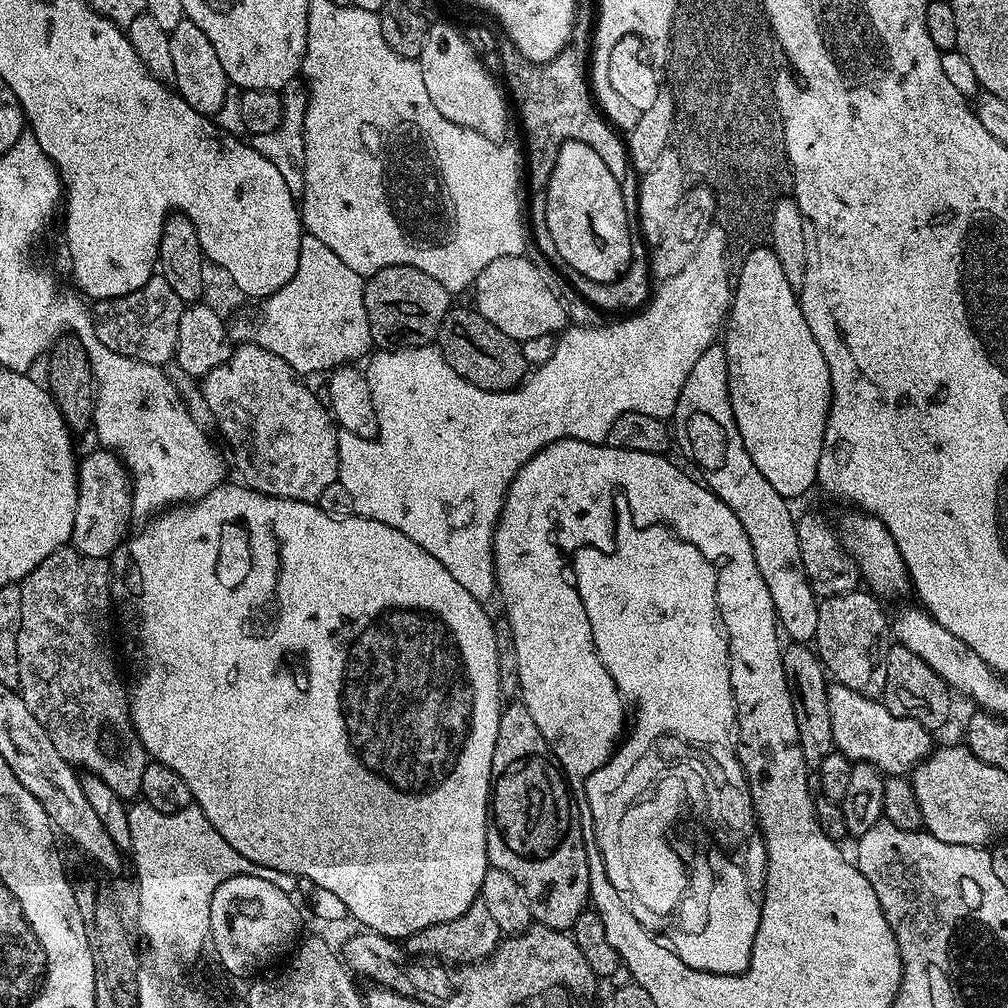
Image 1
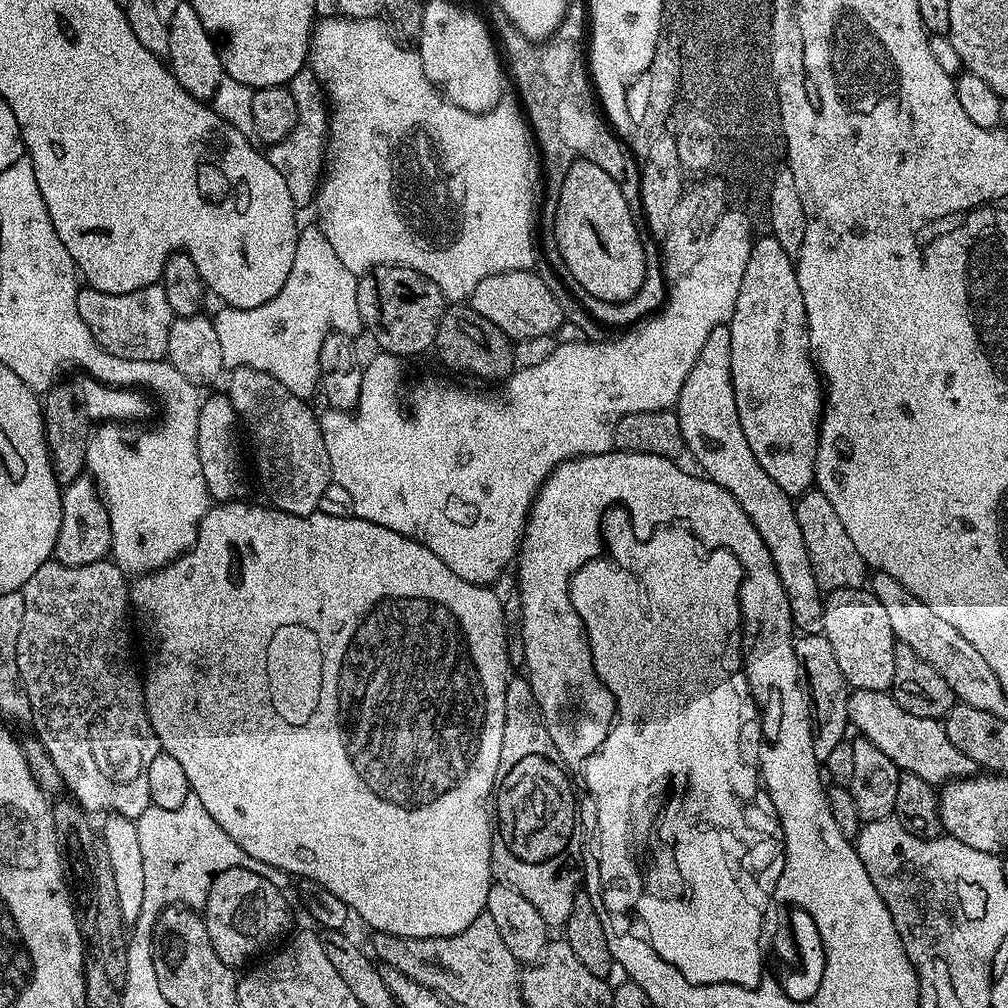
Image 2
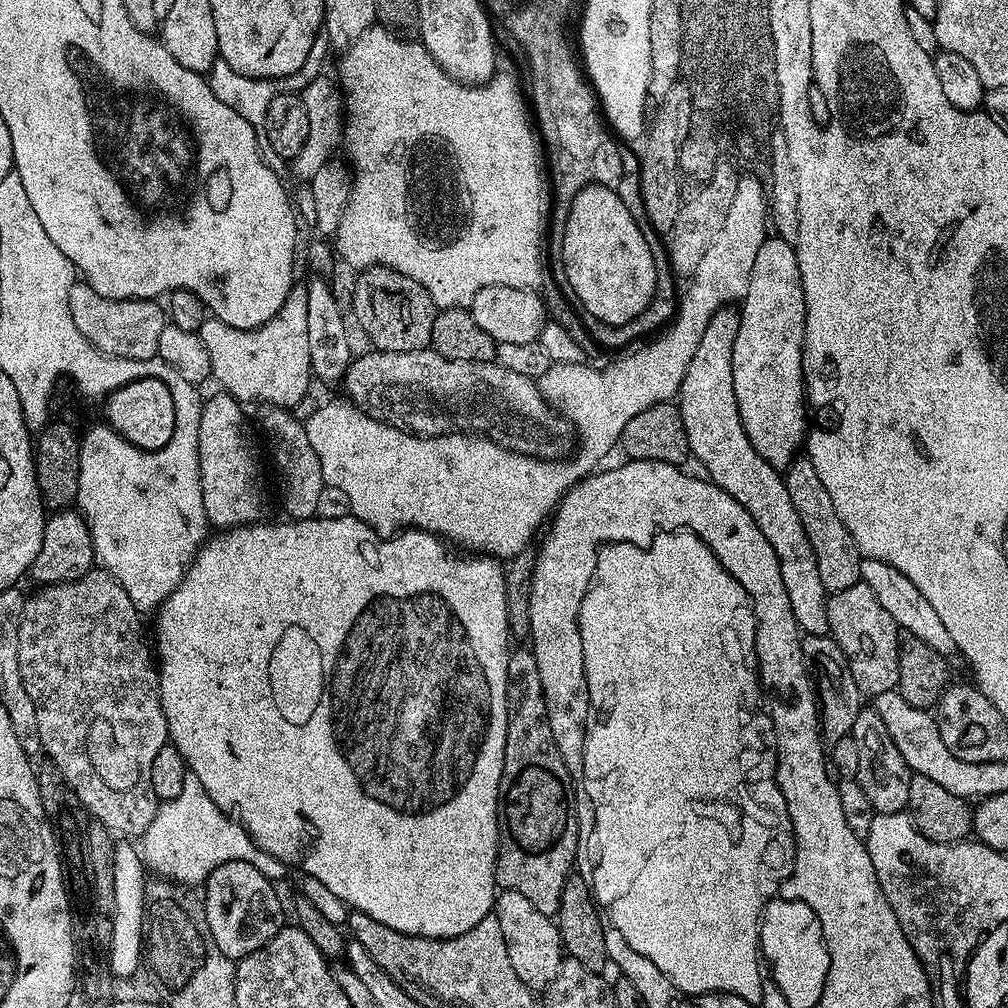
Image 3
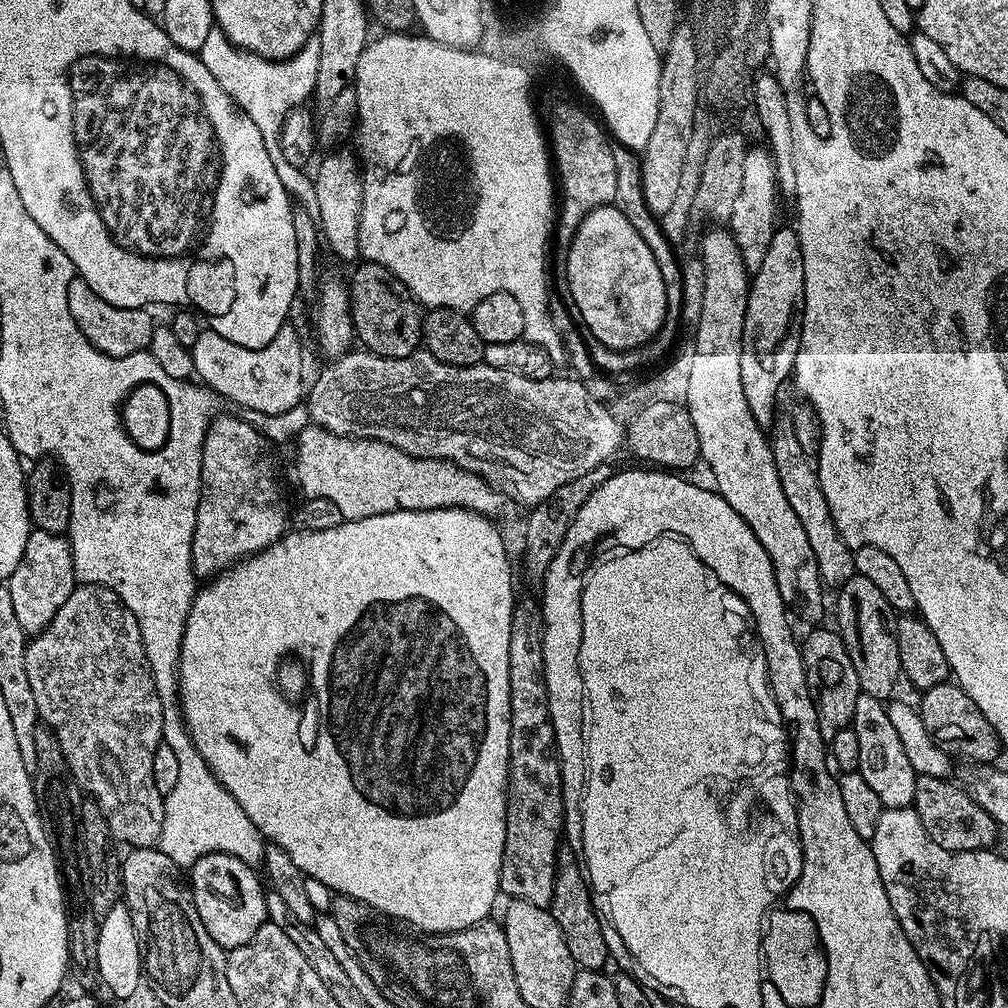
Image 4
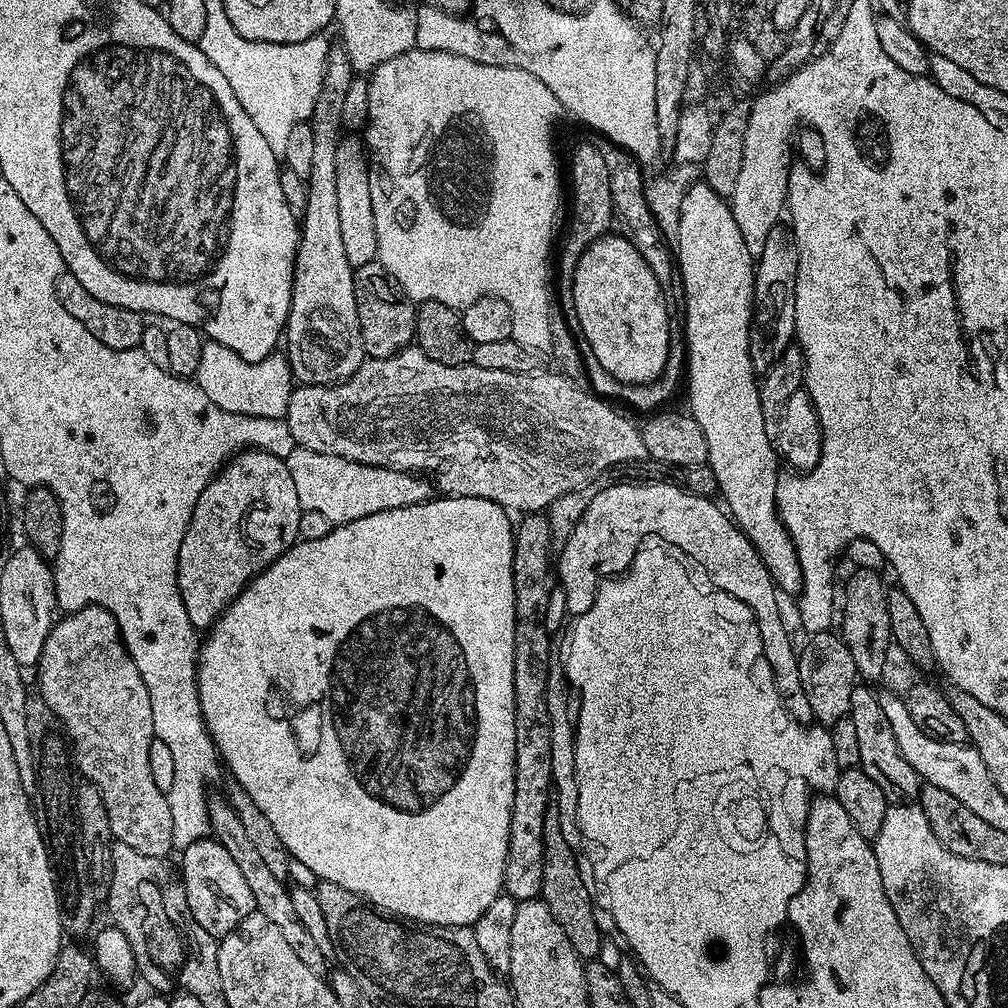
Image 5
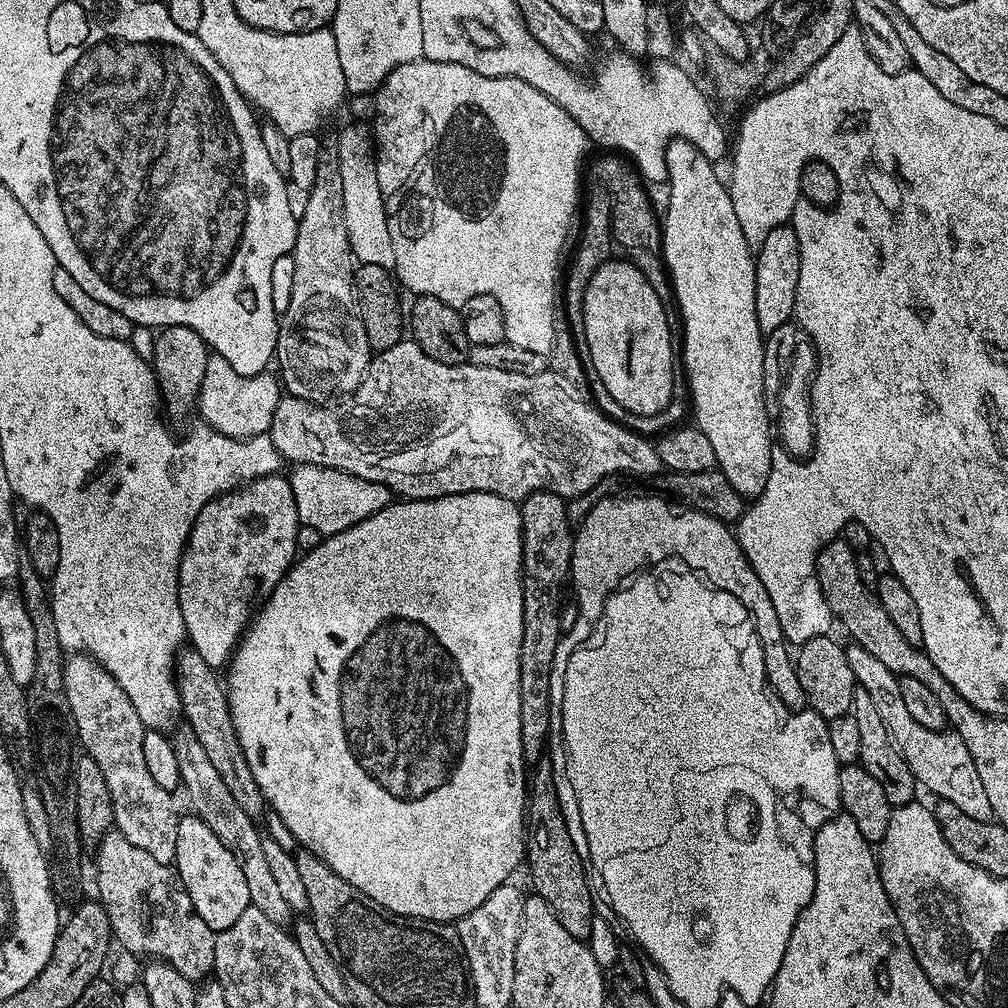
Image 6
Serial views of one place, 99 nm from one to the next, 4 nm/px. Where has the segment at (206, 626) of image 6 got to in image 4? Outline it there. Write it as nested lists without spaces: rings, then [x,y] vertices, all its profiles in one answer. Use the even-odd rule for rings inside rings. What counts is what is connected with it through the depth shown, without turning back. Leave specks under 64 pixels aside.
[[[217,415],[202,448],[200,501],[192,539],[192,573],[211,578],[239,560],[253,556],[289,531],[288,504],[276,477],[276,464],[268,455],[273,445],[247,419]]]

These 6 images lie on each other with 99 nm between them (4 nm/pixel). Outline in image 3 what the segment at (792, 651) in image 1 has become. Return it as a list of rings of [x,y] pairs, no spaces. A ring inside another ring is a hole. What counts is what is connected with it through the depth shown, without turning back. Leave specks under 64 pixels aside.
[[[831,635],[809,636],[800,640],[800,649],[804,655],[804,664],[816,689],[818,715],[820,718],[820,735],[825,745],[838,742],[838,738],[849,735],[862,707],[862,694],[848,669],[848,660],[842,654],[842,646],[833,640]],[[861,700],[861,701],[860,701]]]

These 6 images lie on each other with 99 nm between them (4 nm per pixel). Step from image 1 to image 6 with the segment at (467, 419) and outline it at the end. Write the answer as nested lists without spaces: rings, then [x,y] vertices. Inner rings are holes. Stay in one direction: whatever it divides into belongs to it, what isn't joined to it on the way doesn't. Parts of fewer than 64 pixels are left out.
[[[298,464],[291,469],[290,479],[294,490],[294,506],[298,506],[298,518],[301,524],[314,526],[323,536],[333,536],[382,510],[393,503],[394,494],[378,482],[346,474],[326,466]]]

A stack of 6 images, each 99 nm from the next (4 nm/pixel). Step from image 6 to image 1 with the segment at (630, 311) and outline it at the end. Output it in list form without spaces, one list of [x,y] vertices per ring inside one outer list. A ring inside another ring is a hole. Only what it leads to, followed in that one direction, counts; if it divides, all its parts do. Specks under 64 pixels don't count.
[[[577,140],[565,142],[558,150],[544,197],[550,238],[558,246],[560,260],[568,263],[575,275],[608,284],[624,274],[632,261],[634,232],[628,229],[630,214],[624,205],[619,179],[594,146]]]

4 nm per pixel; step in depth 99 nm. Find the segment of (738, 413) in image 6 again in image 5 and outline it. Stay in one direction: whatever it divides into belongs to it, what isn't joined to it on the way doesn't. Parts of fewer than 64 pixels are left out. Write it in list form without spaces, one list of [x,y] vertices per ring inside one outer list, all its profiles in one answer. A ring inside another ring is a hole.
[[[689,183],[686,187],[685,202],[685,222],[682,230],[678,234],[678,250],[674,254],[675,263],[678,265],[678,275],[684,281],[684,335],[686,337],[686,380],[688,376],[688,404],[690,414],[702,426],[702,434],[706,434],[706,450],[708,451],[708,462],[706,467],[714,474],[716,487],[719,495],[724,495],[722,504],[730,513],[735,525],[740,531],[746,534],[746,538],[758,550],[766,570],[772,575],[772,581],[776,583],[777,589],[781,593],[799,593],[805,587],[802,578],[802,566],[798,562],[798,554],[794,542],[790,538],[788,531],[784,529],[784,523],[780,520],[780,515],[776,513],[776,460],[778,462],[778,452],[774,444],[766,436],[766,429],[763,425],[762,406],[759,404],[760,385],[758,383],[758,372],[750,358],[748,349],[748,339],[752,329],[754,319],[754,297],[756,294],[756,265],[750,250],[746,250],[746,242],[742,238],[742,230],[738,230],[738,222],[734,222],[731,203],[725,197],[719,196],[714,190],[700,190],[697,183]]]

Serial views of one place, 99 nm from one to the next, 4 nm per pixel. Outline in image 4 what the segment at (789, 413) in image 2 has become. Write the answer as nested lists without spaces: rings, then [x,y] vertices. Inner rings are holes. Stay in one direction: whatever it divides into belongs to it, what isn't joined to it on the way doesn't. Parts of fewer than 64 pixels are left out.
[[[777,227],[766,246],[766,255],[758,272],[751,274],[746,302],[746,322],[742,342],[742,394],[746,394],[746,406],[754,414],[754,422],[768,430],[778,415],[776,399],[784,383],[793,379],[792,367],[798,354],[800,337],[798,317],[804,299],[804,267],[802,246],[795,227]]]

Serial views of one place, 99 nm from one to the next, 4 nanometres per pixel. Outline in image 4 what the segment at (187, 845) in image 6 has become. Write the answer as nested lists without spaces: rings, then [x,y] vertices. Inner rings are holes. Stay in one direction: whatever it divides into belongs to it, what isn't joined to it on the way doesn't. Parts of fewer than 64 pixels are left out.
[[[221,852],[198,858],[198,862],[190,869],[192,901],[198,910],[198,918],[202,918],[202,926],[206,926],[206,934],[210,934],[210,938],[214,938],[214,942],[218,942],[220,948],[231,950],[238,946],[246,946],[246,942],[250,942],[250,938],[254,938],[254,934],[258,934],[260,927],[268,920],[266,888],[258,872],[256,877],[256,872],[257,869],[245,860]]]

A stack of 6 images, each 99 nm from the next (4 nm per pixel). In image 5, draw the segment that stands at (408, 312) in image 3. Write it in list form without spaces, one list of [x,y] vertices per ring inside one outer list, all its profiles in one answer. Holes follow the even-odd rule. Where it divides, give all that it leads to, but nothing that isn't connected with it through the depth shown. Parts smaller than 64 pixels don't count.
[[[378,262],[355,269],[354,290],[365,357],[377,360],[403,352],[416,335],[417,305],[408,299],[398,282]]]

